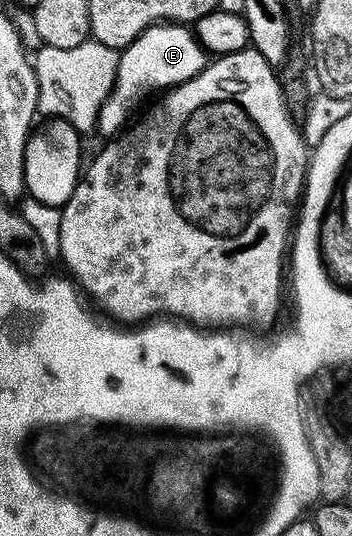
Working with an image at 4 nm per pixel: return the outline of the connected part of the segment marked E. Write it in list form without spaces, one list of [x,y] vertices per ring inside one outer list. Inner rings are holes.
[[[164,21],[157,26],[148,27],[132,44],[120,51],[116,83],[106,101],[100,106],[95,130],[101,131],[104,137],[119,135],[133,118],[132,110],[147,95],[155,96],[167,91],[169,87],[177,87],[180,83],[190,81],[204,66],[206,52],[200,46],[200,40],[187,26]]]

